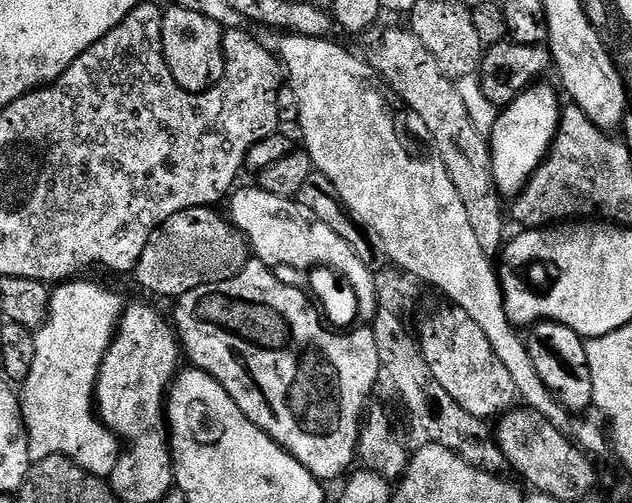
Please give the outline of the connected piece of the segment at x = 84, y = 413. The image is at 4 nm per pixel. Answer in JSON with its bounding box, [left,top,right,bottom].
[18,280,126,480]

